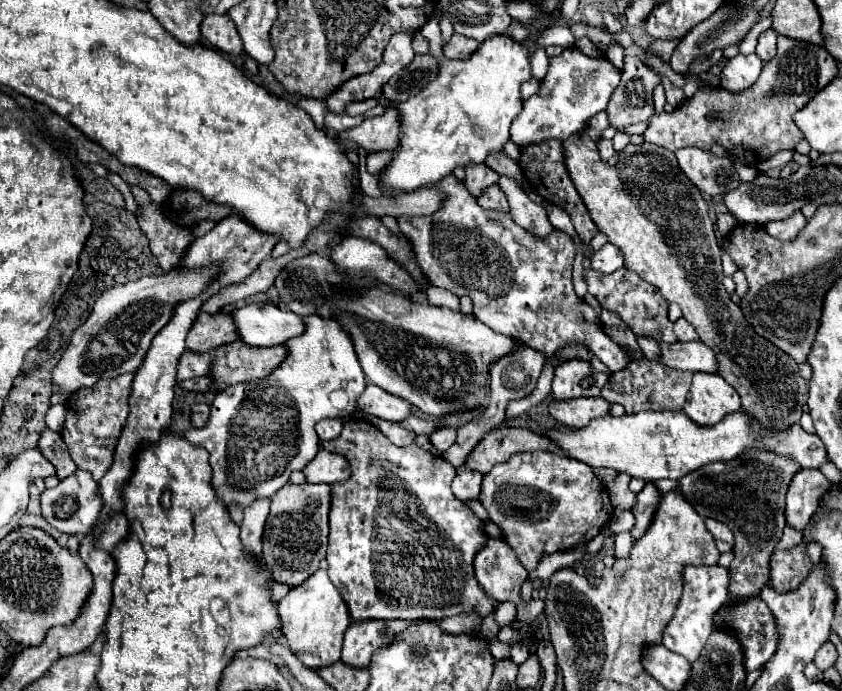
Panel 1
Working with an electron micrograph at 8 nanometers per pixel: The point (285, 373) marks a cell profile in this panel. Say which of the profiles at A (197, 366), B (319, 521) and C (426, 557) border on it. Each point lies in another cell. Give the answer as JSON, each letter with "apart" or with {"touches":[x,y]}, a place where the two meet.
{"A":"apart","B":{"touches":[279,489]},"C":{"touches":[354,418]}}

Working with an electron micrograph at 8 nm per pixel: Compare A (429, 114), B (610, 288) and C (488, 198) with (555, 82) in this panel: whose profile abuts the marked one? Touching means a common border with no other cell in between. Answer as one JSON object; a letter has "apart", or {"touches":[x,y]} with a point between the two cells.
{"A":{"touches":[514,119]},"B":"apart","C":"apart"}

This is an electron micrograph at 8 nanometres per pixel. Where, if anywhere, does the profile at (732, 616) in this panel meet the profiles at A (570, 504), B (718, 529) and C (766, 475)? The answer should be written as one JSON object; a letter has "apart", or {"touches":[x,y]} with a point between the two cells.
{"A":"apart","B":"apart","C":{"touches":[743,596]}}

